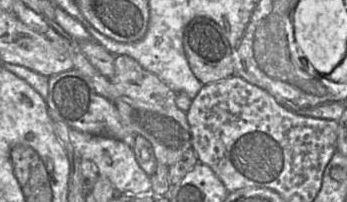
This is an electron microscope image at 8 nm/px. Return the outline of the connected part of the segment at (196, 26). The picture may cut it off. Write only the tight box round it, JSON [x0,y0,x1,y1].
[183,17,234,84]

